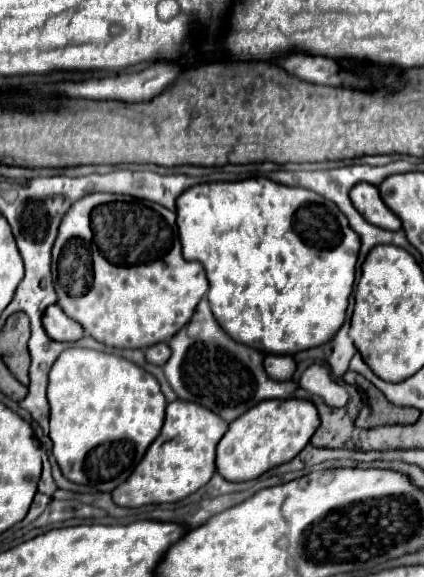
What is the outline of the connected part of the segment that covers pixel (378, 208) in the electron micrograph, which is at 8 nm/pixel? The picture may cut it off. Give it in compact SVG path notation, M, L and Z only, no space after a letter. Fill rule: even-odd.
M357 184L351 190L351 202L355 210L365 216L365 220L373 226L385 228L385 230L401 230L401 220L381 202L379 190L373 184Z

